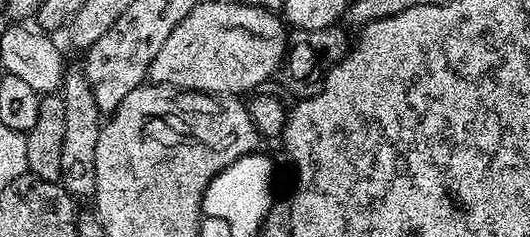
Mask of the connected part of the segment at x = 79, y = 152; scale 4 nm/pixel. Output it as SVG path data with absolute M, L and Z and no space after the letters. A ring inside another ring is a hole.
M68 68L64 72L62 91L61 102L65 109L65 125L58 176L61 178L63 188L72 197L91 199L95 196L95 160L97 159L97 139L101 128L99 101L95 98L95 93L91 90L86 75L79 69Z

